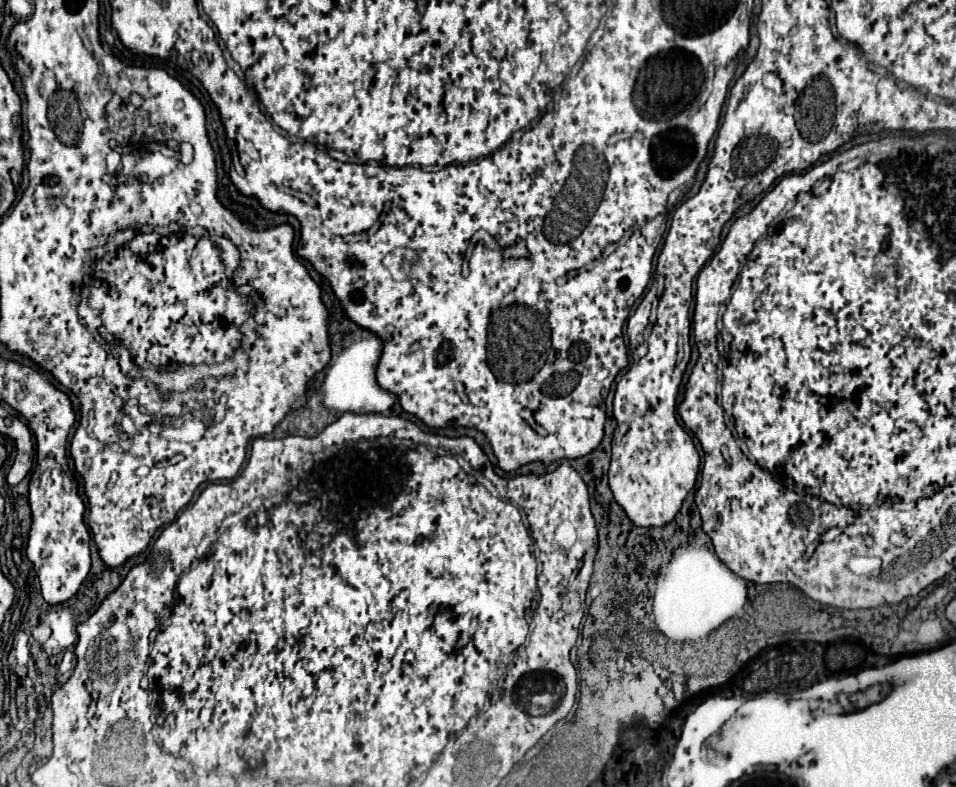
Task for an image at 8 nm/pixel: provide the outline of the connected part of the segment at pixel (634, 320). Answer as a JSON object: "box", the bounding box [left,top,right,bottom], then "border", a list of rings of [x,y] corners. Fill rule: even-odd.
{"box":[627,281,657,348],"border":[[[654,281],[648,292],[644,295],[642,302],[631,314],[627,321],[627,331],[630,346],[635,348],[643,342],[644,330],[649,323],[652,303],[657,299],[657,283]]]}

